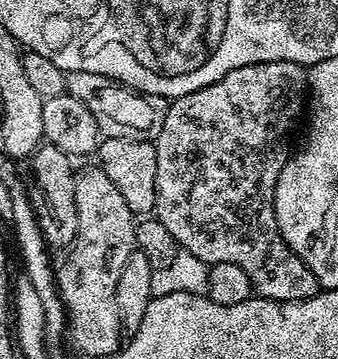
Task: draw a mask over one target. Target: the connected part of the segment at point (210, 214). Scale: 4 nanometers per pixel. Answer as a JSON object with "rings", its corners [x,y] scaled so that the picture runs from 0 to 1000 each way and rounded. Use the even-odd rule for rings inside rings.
{"rings":[[[825,167],[822,173],[704,184],[692,195],[680,195],[680,206],[645,217],[645,228],[633,228],[598,251],[574,251],[574,262],[518,270],[500,287],[491,340],[479,340],[479,362],[467,362],[456,393],[467,429],[459,610],[473,613],[479,630],[491,630],[491,641],[503,641],[503,652],[515,652],[521,677],[533,682],[541,699],[574,708],[574,719],[586,719],[604,735],[624,741],[645,730],[692,730],[692,741],[707,741],[728,760],[728,774],[740,774],[749,816],[787,836],[914,836],[953,811],[941,774],[917,752],[917,741],[905,741],[905,730],[893,730],[893,719],[882,719],[882,708],[870,708],[870,696],[858,696],[858,685],[834,663],[834,652],[822,641],[817,588],[811,585],[811,540],[817,538],[822,485],[840,468],[840,457],[858,432],[852,387],[864,379],[864,354],[873,351],[888,309],[893,309],[893,323],[902,301],[902,181]]]}

